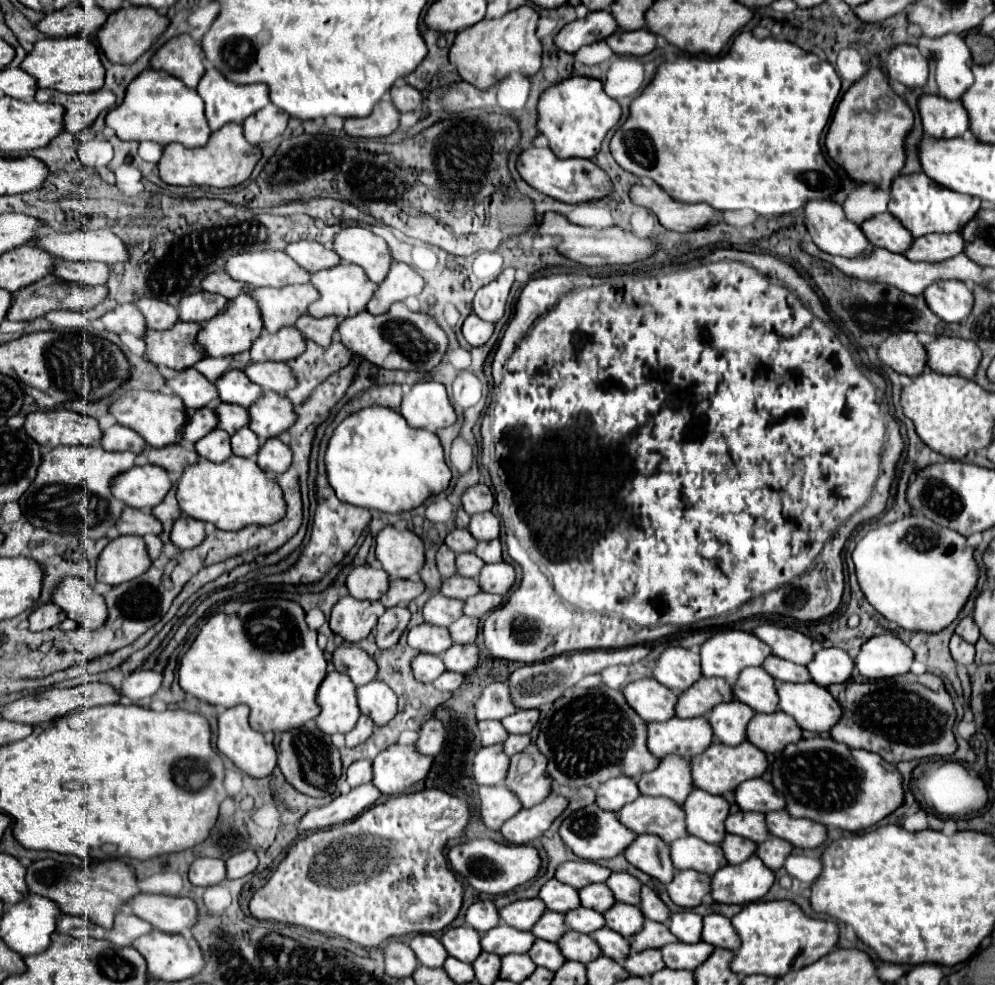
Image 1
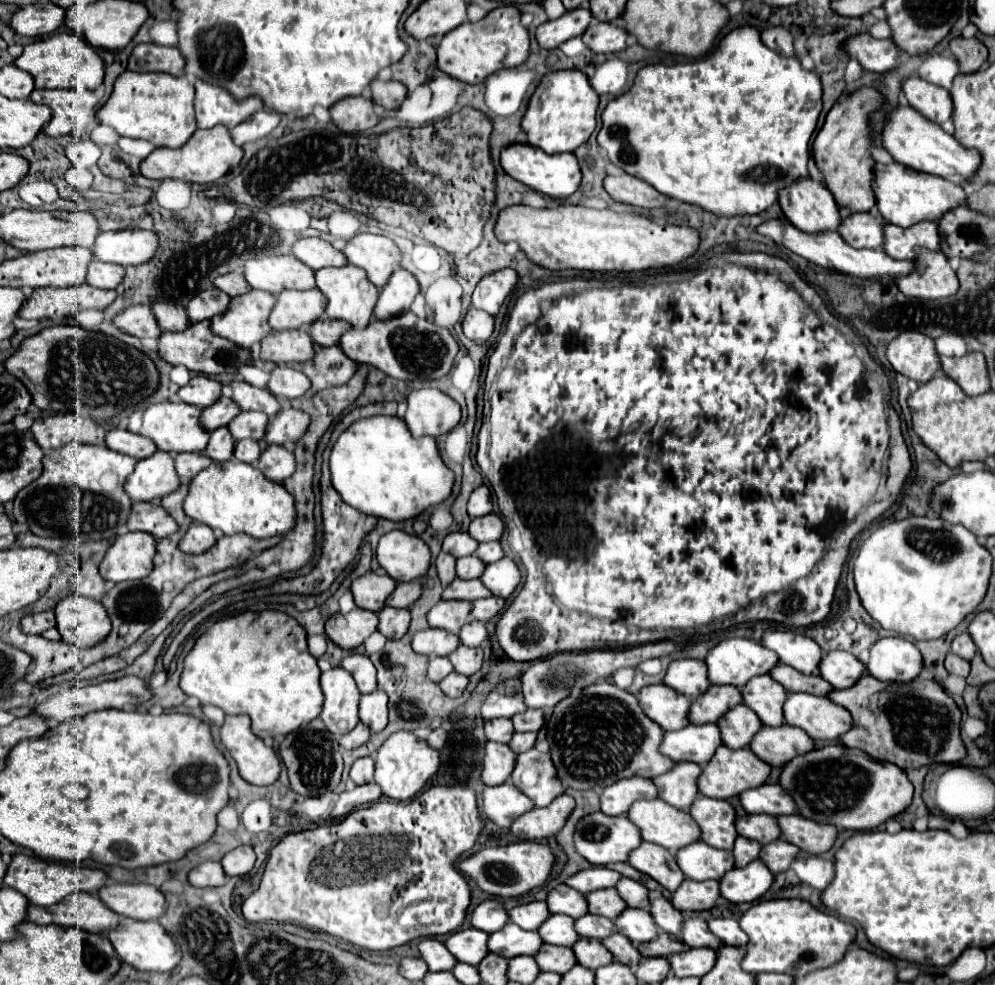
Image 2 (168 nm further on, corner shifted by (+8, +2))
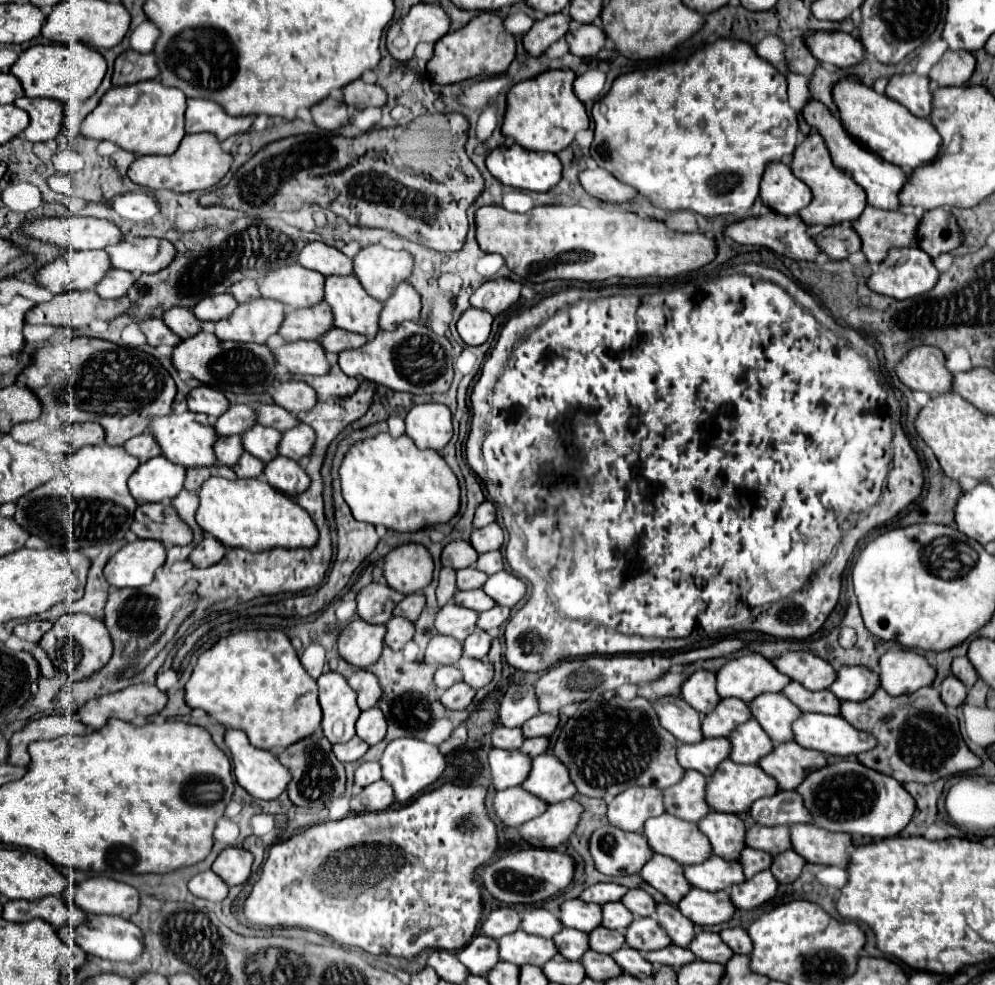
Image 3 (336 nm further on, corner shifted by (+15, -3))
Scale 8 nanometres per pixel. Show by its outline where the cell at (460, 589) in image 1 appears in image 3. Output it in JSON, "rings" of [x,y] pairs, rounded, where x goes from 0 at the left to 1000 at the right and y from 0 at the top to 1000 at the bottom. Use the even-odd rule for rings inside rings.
{"rings":[[[473,598],[473,600],[459,600],[455,610],[463,616],[469,616],[469,618],[475,618],[479,622],[483,620],[489,620],[493,616],[497,616],[497,610],[493,606],[489,606],[485,602],[485,598]]]}

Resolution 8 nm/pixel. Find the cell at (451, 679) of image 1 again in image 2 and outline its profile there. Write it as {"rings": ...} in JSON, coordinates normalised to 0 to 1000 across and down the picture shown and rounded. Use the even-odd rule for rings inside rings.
{"rings":[[[454,682],[454,684],[450,684],[450,686],[442,692],[442,698],[444,698],[444,703],[446,703],[450,709],[462,709],[462,707],[466,705],[470,692],[472,692],[472,690],[470,690],[468,686],[464,686],[464,684],[460,684],[460,682]]]}

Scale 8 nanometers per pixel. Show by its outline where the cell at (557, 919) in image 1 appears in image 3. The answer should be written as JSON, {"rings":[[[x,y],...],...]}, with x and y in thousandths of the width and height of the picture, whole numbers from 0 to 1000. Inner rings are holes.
{"rings":[[[566,941],[558,951],[558,961],[560,965],[568,972],[568,974],[574,974],[574,976],[580,976],[590,963],[590,947],[584,947],[580,943],[574,943],[574,941]]]}

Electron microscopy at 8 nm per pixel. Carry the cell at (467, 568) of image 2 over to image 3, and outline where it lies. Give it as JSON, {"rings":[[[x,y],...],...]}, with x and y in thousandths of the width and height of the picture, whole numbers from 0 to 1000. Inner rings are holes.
{"rings":[[[469,576],[459,580],[459,596],[461,598],[481,598],[489,590],[489,584],[479,580],[477,576]]]}

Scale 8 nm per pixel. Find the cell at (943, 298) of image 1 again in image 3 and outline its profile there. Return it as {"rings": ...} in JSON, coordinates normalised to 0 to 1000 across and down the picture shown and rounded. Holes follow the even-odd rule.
{"rings":[[[920,249],[920,251],[895,253],[891,263],[883,269],[883,275],[873,281],[871,289],[879,297],[885,297],[897,304],[916,304],[922,299],[930,299],[930,295],[936,295],[942,289],[942,283],[944,283],[944,275],[940,273],[938,263]]]}

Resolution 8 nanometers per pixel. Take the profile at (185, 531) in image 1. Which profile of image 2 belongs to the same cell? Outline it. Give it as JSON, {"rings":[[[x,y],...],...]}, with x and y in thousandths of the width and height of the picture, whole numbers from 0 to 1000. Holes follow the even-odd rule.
{"rings":[[[195,530],[187,544],[183,546],[181,550],[181,558],[187,560],[187,562],[205,562],[207,558],[211,558],[213,554],[217,552],[217,544],[215,544],[215,538],[205,534],[205,532],[199,532]]]}

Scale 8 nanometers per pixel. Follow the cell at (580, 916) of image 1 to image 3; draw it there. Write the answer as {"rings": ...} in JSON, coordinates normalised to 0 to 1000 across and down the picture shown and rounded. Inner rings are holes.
{"rings":[[[600,941],[592,947],[592,961],[600,968],[616,968],[628,957],[626,945],[616,945],[610,941]]]}

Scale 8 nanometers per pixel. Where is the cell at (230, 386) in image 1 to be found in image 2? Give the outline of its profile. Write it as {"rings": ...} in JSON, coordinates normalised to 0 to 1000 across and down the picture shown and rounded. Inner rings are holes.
{"rings":[[[235,386],[231,392],[235,396],[233,404],[243,416],[259,416],[259,418],[265,418],[273,424],[283,414],[279,404],[273,402],[265,394],[257,394],[257,392],[253,392],[249,388],[243,388],[243,386]]]}

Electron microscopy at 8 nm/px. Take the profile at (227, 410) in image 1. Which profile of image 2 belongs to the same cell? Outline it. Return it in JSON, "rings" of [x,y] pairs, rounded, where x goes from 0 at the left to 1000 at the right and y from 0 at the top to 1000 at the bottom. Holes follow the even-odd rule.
{"rings":[[[243,418],[241,422],[237,422],[231,428],[231,439],[237,447],[243,445],[253,445],[257,449],[265,449],[265,441],[267,441],[267,432],[269,432],[269,422],[261,420],[261,418]]]}

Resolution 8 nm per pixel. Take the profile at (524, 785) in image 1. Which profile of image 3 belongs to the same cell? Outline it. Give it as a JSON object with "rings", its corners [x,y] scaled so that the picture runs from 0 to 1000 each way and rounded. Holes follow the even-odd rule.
{"rings":[[[556,766],[536,769],[534,783],[524,799],[548,815],[562,815],[580,805],[570,779]]]}

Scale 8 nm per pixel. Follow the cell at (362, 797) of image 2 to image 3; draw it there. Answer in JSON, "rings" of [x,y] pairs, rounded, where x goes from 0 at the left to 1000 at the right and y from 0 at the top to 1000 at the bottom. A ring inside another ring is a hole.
{"rings":[[[381,791],[381,793],[365,799],[365,803],[355,809],[353,823],[357,823],[357,825],[363,825],[363,823],[385,823],[393,815],[395,815],[395,801],[385,791]]]}

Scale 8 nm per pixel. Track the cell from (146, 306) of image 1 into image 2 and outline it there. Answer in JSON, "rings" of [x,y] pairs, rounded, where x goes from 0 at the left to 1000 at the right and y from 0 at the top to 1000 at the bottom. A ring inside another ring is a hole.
{"rings":[[[159,307],[159,309],[153,309],[153,315],[155,315],[157,325],[163,335],[183,337],[185,333],[191,331],[191,323],[189,323],[185,311],[173,311],[173,309]]]}

